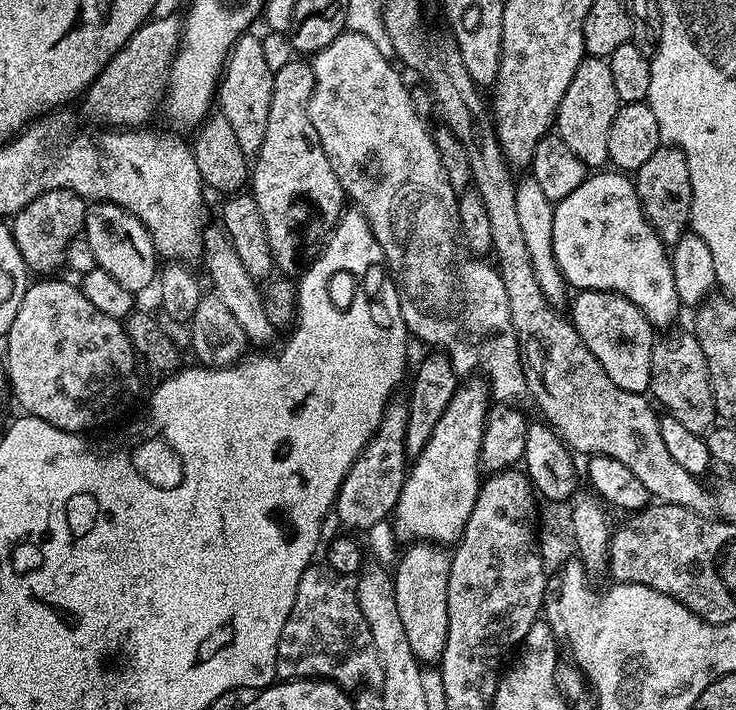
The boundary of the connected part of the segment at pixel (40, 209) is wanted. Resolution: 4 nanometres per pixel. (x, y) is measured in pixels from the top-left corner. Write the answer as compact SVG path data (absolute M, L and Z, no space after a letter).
M55 188L34 198L21 212L11 217L12 237L25 264L36 274L52 274L55 268L65 267L64 259L70 242L84 231L89 205L85 197L69 188Z

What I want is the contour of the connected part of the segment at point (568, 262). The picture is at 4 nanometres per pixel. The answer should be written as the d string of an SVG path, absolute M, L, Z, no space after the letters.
M596 170L588 174L572 194L555 203L554 258L565 280L576 290L616 292L634 302L652 323L653 329L668 328L682 312L678 289L674 286L672 258L665 243L647 220L636 193L636 185L619 170Z

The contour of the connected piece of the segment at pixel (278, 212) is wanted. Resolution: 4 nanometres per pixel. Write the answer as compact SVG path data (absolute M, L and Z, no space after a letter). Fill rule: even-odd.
M293 58L287 62L286 66L274 73L274 98L270 102L270 118L266 122L266 138L262 138L262 146L259 152L256 153L254 163L250 168L250 194L258 202L258 211L262 214L262 222L266 222L266 238L270 238L270 250L272 251L272 259L275 267L279 271L281 268L284 271L281 273L284 274L288 274L288 271L292 271L293 274L299 273L320 255L320 250L324 247L325 242L327 242L328 235L336 228L336 223L340 221L340 217L346 211L346 193L344 188L338 182L338 174L334 174L334 170L322 150L322 142L318 138L318 130L314 130L314 126L308 117L308 100L312 96L313 90L314 70L307 59Z

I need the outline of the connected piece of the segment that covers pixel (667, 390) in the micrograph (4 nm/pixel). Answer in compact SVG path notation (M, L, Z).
M691 331L681 336L657 339L652 346L650 362L650 396L669 416L678 418L682 426L704 434L717 423L714 394L710 390L710 374L706 366L706 354Z

